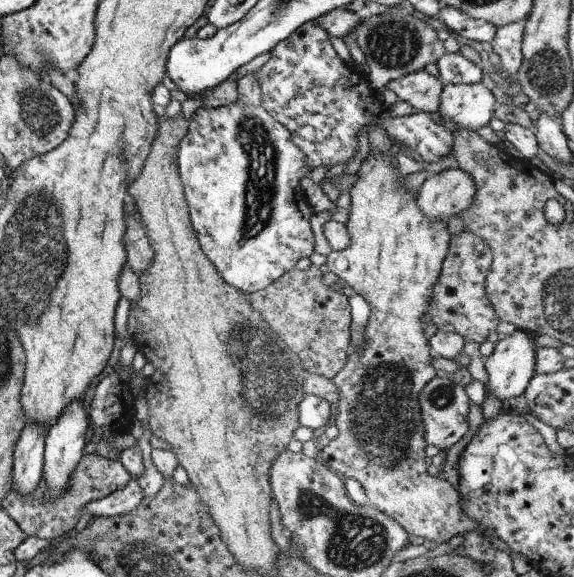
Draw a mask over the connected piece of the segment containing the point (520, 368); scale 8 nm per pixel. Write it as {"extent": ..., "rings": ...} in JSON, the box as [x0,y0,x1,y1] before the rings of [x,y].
{"extent":[484,329,537,400],"rings":[[[517,329],[510,336],[502,336],[495,345],[491,356],[484,358],[487,371],[487,392],[497,400],[507,400],[511,396],[519,396],[525,392],[531,377],[535,374],[535,355],[537,354],[535,335]]]}

